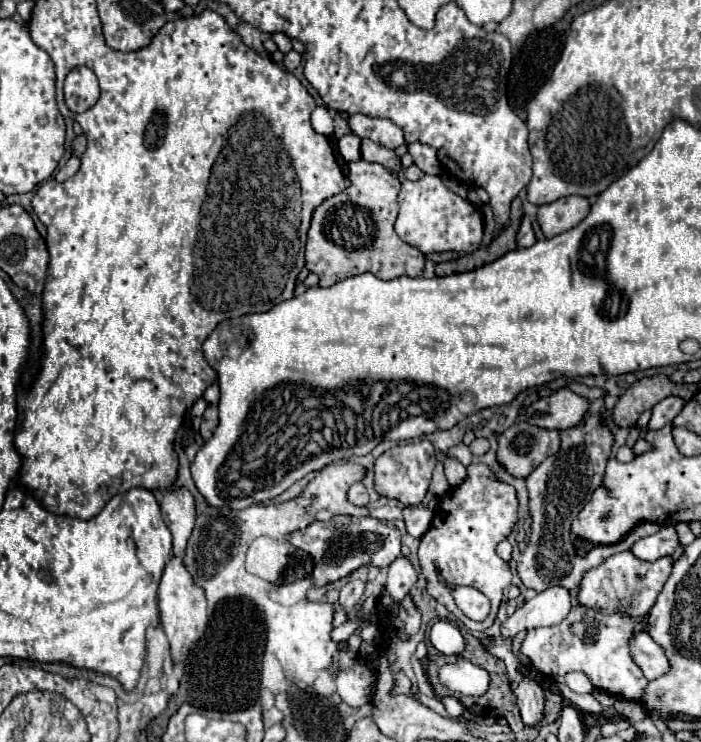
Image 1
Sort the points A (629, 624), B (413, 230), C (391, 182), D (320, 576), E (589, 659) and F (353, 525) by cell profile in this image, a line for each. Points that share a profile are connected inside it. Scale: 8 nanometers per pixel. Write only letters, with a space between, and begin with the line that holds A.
A E
B
C
D F

